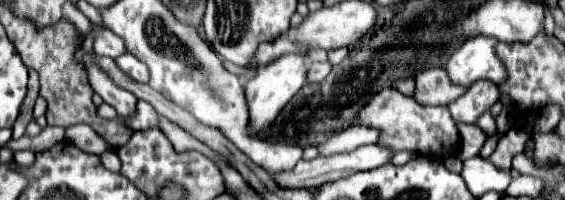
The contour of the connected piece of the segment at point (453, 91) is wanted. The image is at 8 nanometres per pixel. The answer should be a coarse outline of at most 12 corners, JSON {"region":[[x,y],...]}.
{"region":[[444,68],[416,76],[416,102],[450,104],[466,86],[454,86]]}

